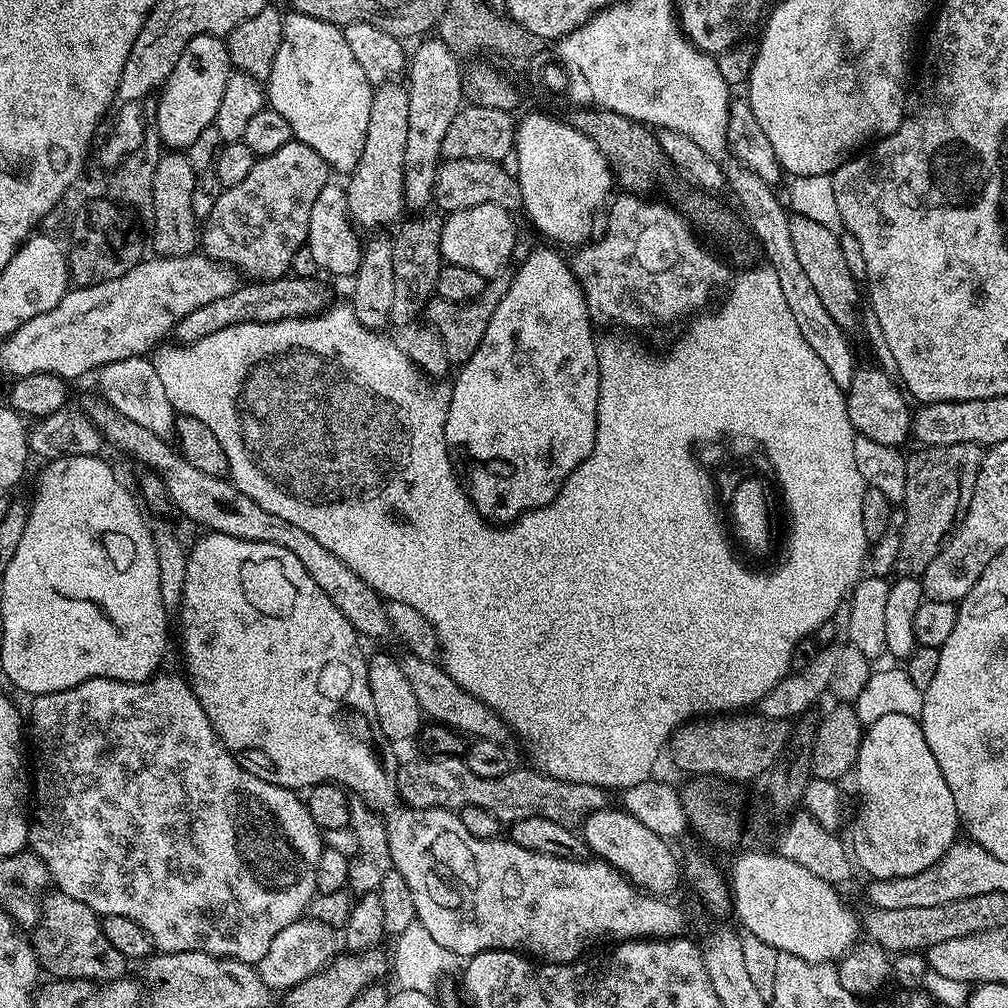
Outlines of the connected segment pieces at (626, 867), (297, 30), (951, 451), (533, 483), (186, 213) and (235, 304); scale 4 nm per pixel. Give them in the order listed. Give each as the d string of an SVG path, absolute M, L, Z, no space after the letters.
M609 806L598 810L594 814L590 814L582 825L582 835L588 843L589 853L593 857L599 858L605 864L623 873L636 886L649 894L672 894L676 887L682 882L682 864L681 861L676 861L676 856L672 853L673 845L667 840L663 840L658 834L654 834L654 830L644 826L638 818L631 813L617 809L615 806Z
M289 11L284 16L282 42L278 54L274 54L274 70L270 70L266 81L266 100L271 108L278 110L286 122L290 122L293 137L310 146L318 158L327 162L329 169L336 168L343 174L351 173L362 158L362 148L366 146L366 126L370 126L370 102L374 86L362 74L354 54L346 43L343 27L310 18L301 12Z
M961 442L941 448L921 447L918 451L906 459L906 494L902 505L906 524L895 569L897 573L915 577L934 562L944 541L968 513L970 494L974 494L985 449L974 442Z
M555 247L532 252L520 264L516 272L516 280L509 283L502 302L494 310L494 318L490 318L490 326L486 326L486 334L482 334L482 342L478 350L459 369L456 381L450 384L448 397L448 414L446 418L446 442L449 449L458 457L458 468L462 473L463 483L466 485L468 497L480 512L481 516L489 522L500 526L508 526L520 519L525 512L532 508L541 508L552 502L560 493L564 480L583 460L588 459L594 450L596 438L596 415L600 401L600 354L598 351L598 336L595 336L592 316L588 313L588 303L576 275L572 273L572 265L555 252Z
M168 150L165 156L151 169L154 178L152 191L152 244L156 247L155 255L190 256L198 248L198 221L192 205L192 191L194 190L194 170L190 166L187 155L180 150Z
M289 274L281 276L278 280L245 283L236 288L234 294L226 294L226 298L214 298L214 302L206 302L206 306L190 310L190 314L186 314L186 318L182 318L182 322L175 326L175 343L180 346L193 344L206 338L206 334L218 334L218 330L226 330L226 326L238 326L246 322L261 324L315 316L326 308L323 294L316 289L316 282L315 279L306 276Z

